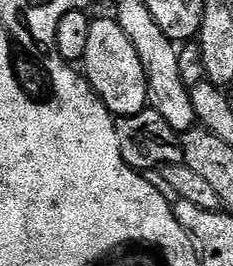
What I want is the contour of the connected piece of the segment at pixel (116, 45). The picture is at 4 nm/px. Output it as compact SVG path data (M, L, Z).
M96 16L92 20L81 69L93 92L103 100L103 106L115 117L137 115L148 108L145 67L141 67L141 58L138 57L137 50L134 49L133 43L129 43L129 35L121 31L114 16Z

